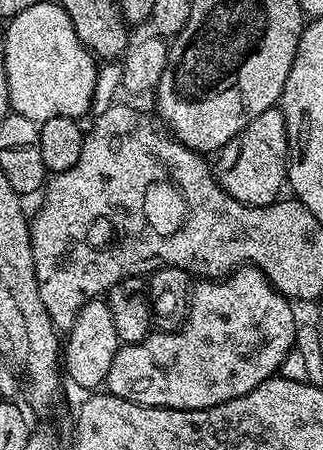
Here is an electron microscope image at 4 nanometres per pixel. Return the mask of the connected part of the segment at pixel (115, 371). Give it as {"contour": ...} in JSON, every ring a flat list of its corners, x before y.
{"contour":[[243,266,225,278,203,279,193,285,186,321,179,332,154,330,140,342,119,347,105,379,105,391,140,406,172,410,200,410,240,398,275,375,284,358,295,351,294,335,298,332,298,324,294,321,293,307,295,305,283,292,277,292,258,268]]}

